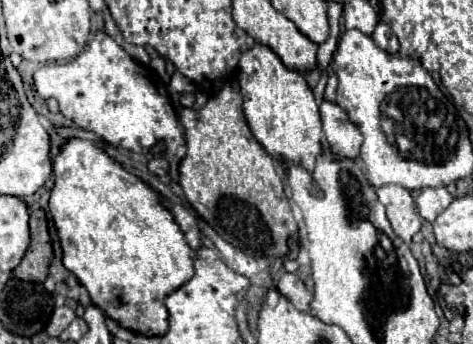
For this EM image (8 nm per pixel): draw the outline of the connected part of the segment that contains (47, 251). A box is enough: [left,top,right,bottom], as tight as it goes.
[16,210,54,282]

